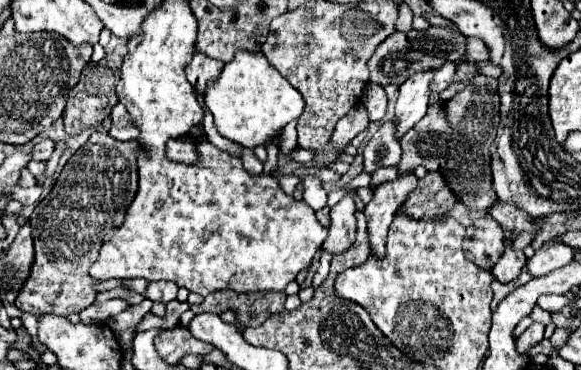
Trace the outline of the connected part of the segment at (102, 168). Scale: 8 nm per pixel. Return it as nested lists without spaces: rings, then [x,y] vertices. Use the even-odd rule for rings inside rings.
[[[94,131],[90,139],[68,159],[64,169],[60,171],[52,191],[34,207],[32,217],[28,223],[32,225],[32,239],[34,239],[34,263],[30,277],[22,285],[16,307],[34,315],[44,313],[58,313],[58,315],[72,315],[86,307],[90,307],[96,299],[96,285],[100,281],[90,279],[90,265],[98,259],[98,251],[106,239],[106,235],[120,227],[126,209],[132,203],[138,191],[138,151],[142,145],[138,141],[118,141],[108,133]]]

